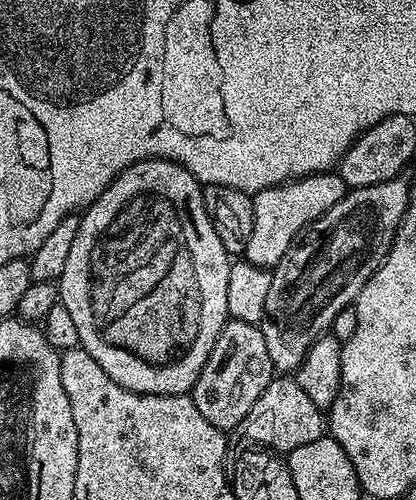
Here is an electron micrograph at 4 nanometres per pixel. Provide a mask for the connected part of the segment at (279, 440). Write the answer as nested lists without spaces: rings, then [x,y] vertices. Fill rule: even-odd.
[[[275,378],[270,381],[264,394],[256,398],[256,406],[252,406],[252,410],[248,410],[242,419],[240,432],[255,445],[288,454],[296,450],[296,446],[316,442],[324,435],[324,412],[315,406],[308,394],[304,394],[304,390],[300,390],[297,379]]]

